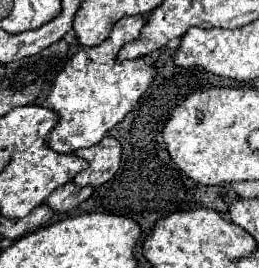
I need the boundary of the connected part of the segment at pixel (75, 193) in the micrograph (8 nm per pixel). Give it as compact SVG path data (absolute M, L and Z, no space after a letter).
M72 182L56 188L48 198L46 206L52 208L56 214L64 214L74 210L80 202L84 202L92 194L92 188L74 188Z

